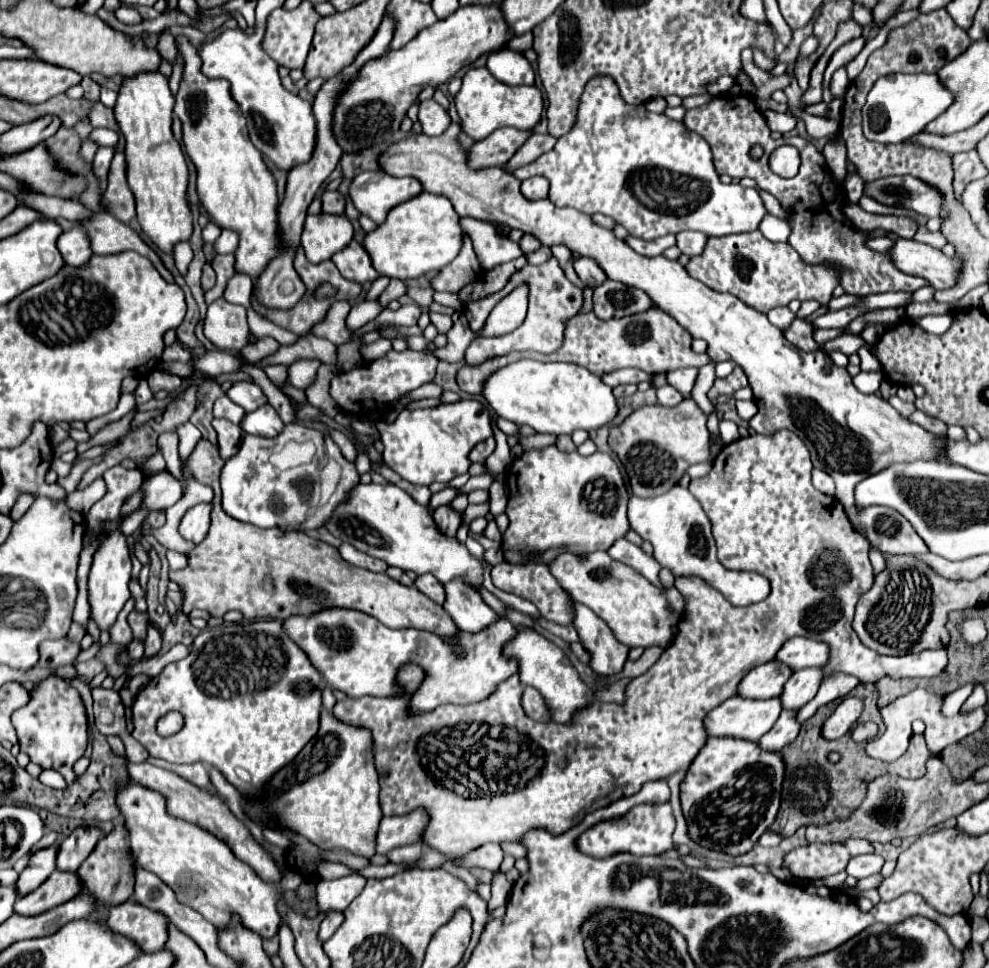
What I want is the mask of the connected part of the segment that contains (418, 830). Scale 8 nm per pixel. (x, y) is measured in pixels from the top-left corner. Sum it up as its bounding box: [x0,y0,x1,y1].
[375,808,429,854]

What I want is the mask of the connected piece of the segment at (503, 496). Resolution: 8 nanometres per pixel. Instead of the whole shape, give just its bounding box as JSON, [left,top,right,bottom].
[489,481,509,515]

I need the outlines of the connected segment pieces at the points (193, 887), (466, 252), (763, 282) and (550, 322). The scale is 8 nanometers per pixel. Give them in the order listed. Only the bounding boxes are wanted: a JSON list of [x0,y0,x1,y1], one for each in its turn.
[[115,782,302,938],[431,234,481,293],[685,232,841,314],[465,258,583,366]]

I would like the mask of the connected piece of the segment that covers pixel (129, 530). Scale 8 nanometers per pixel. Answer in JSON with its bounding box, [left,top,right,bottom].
[121,508,149,536]

